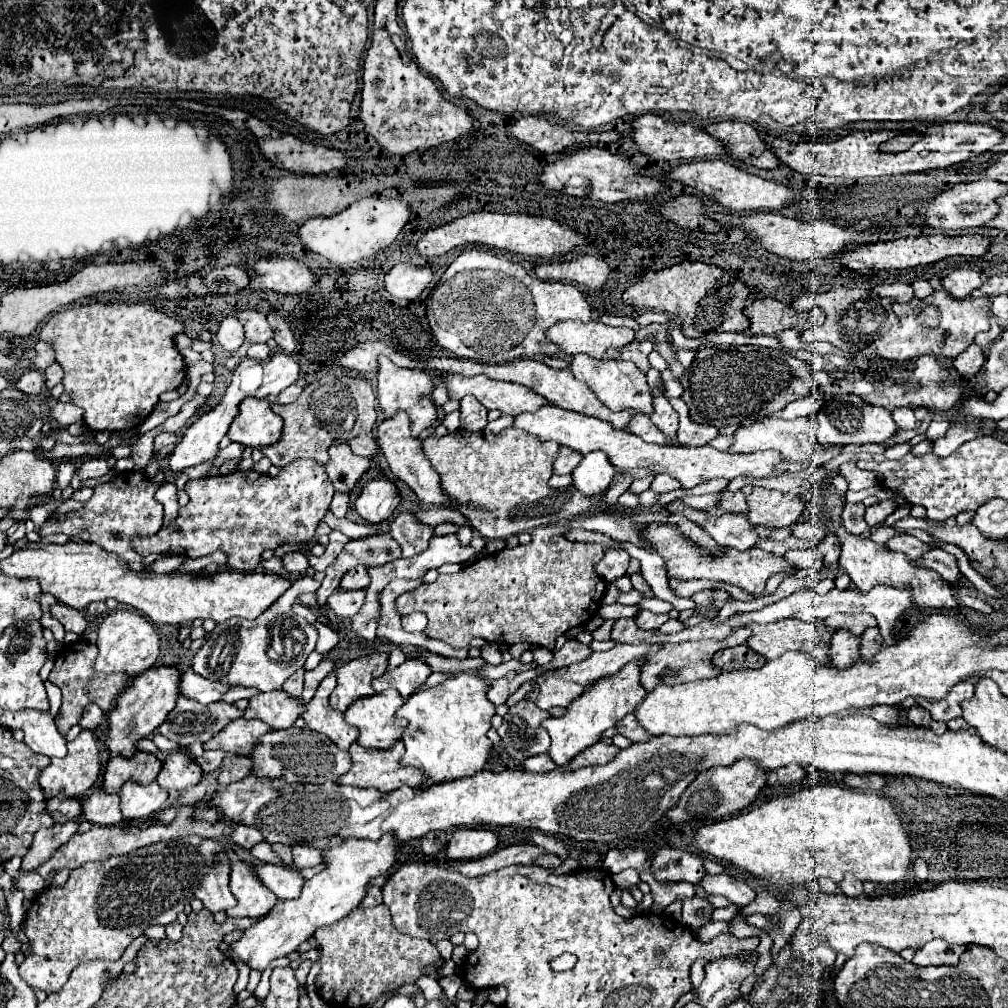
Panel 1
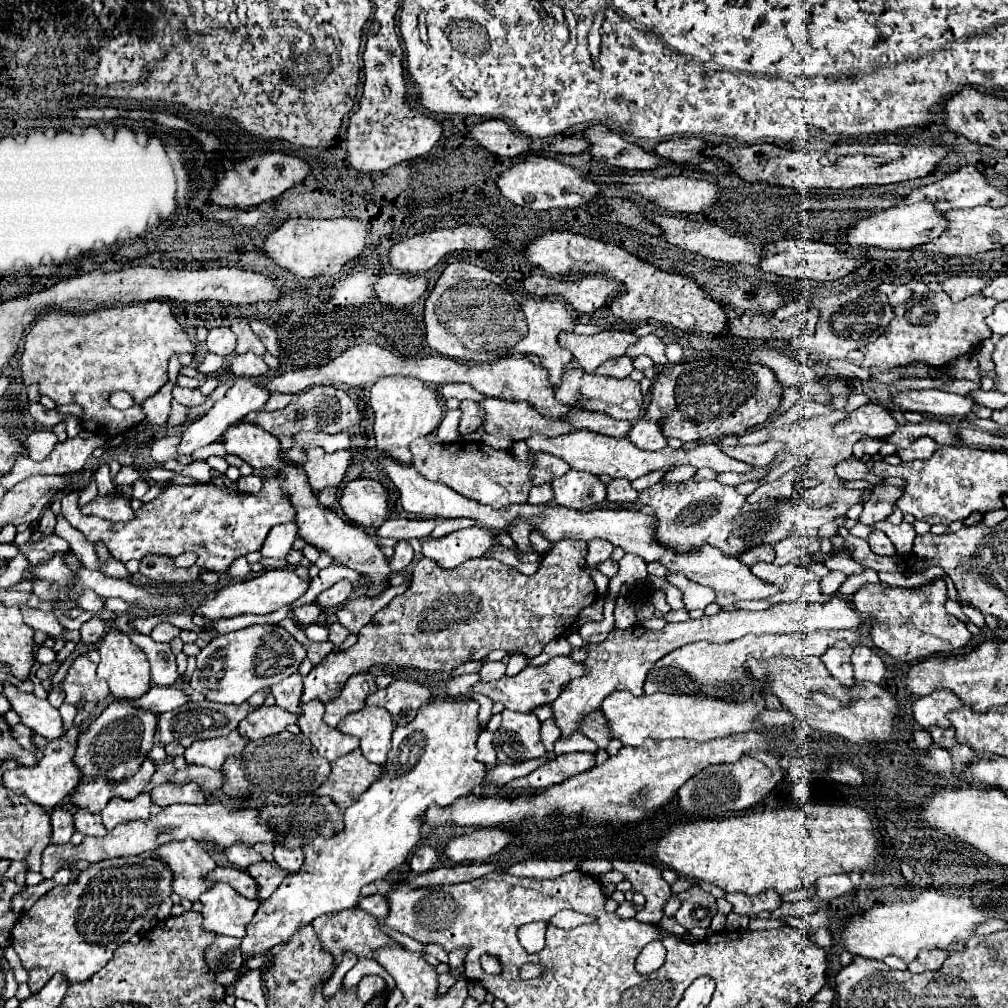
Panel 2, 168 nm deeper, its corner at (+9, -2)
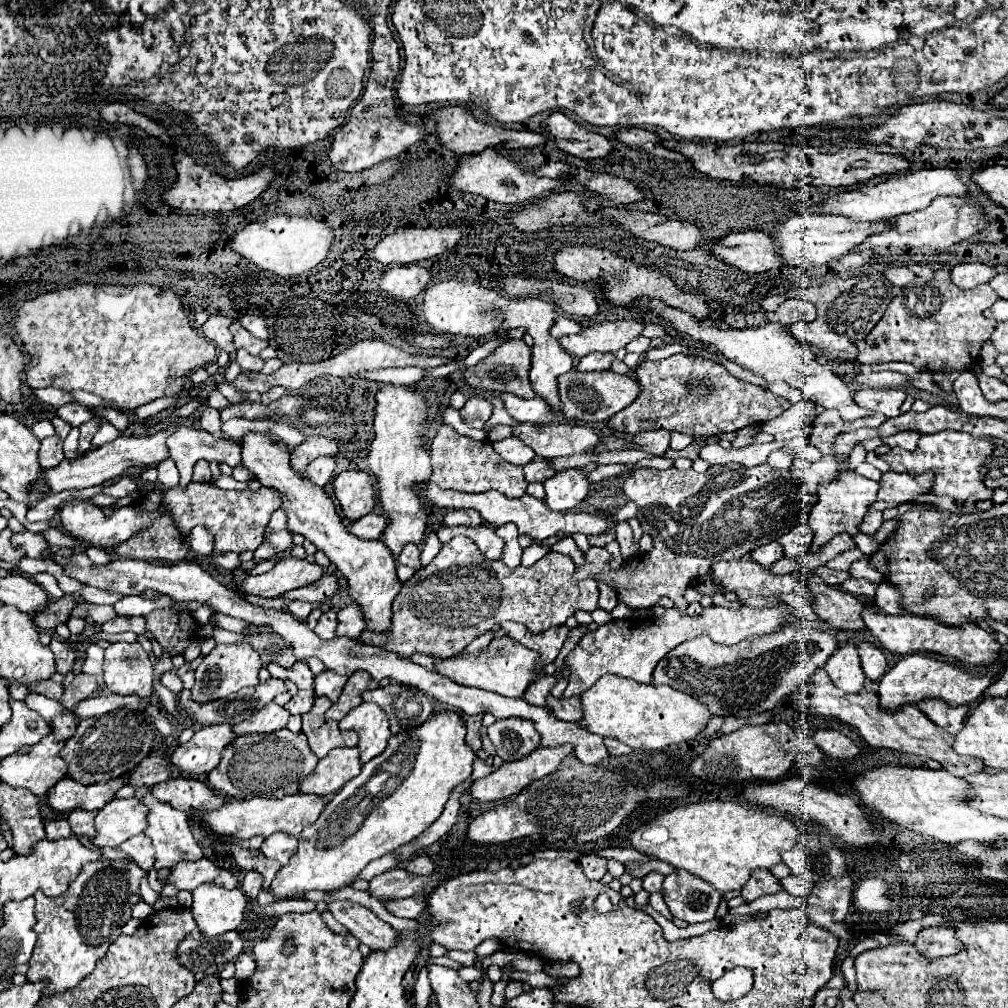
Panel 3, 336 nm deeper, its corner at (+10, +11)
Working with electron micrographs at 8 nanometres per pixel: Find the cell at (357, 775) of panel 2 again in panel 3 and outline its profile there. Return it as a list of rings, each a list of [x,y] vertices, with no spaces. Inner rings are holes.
[[[336,748],[328,756],[318,760],[316,770],[302,780],[300,792],[316,796],[332,796],[350,778],[358,776],[360,768],[362,762],[360,752],[356,748]]]

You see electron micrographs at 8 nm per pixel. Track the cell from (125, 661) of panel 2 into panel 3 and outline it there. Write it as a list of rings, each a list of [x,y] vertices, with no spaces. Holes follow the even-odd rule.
[[[110,642],[104,652],[104,684],[110,692],[152,696],[152,664],[138,642]]]

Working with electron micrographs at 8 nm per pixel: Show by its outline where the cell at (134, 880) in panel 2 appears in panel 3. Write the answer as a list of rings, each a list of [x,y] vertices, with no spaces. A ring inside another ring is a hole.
[[[100,858],[82,868],[80,876],[66,890],[68,894],[48,898],[38,890],[34,894],[38,920],[34,932],[38,940],[28,962],[28,982],[48,980],[46,994],[54,994],[70,990],[86,978],[94,970],[96,960],[102,958],[108,946],[120,936],[122,926],[132,918],[132,906],[140,902],[140,880],[144,876],[148,876],[148,872],[132,860]]]

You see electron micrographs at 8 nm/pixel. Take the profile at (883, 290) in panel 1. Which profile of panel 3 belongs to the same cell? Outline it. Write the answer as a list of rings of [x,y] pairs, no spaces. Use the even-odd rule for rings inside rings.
[[[888,268],[886,270],[886,278],[894,284],[894,286],[900,286],[900,288],[904,288],[904,286],[908,286],[908,284],[912,284],[912,280],[916,278],[914,276],[914,272],[910,272],[908,268]]]

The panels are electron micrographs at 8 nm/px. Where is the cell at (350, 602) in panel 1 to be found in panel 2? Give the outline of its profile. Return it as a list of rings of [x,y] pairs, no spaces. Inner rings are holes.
[[[405,581],[405,583],[399,585],[399,587],[390,586],[389,589],[385,589],[385,593],[379,595],[379,597],[365,597],[365,595],[363,595],[363,597],[359,597],[359,599],[347,601],[347,603],[337,611],[339,623],[341,623],[351,635],[357,635],[359,629],[361,629],[363,625],[367,625],[377,611],[381,611],[385,605],[389,605],[395,595],[402,594],[403,591],[407,589],[407,585],[409,585],[409,581]]]

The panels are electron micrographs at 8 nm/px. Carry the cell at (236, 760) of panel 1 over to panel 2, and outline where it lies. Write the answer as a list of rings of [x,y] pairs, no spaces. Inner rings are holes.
[[[189,765],[185,769],[177,769],[169,777],[169,781],[175,783],[175,785],[185,785],[185,783],[195,781],[203,791],[217,791],[221,787],[221,771]]]

